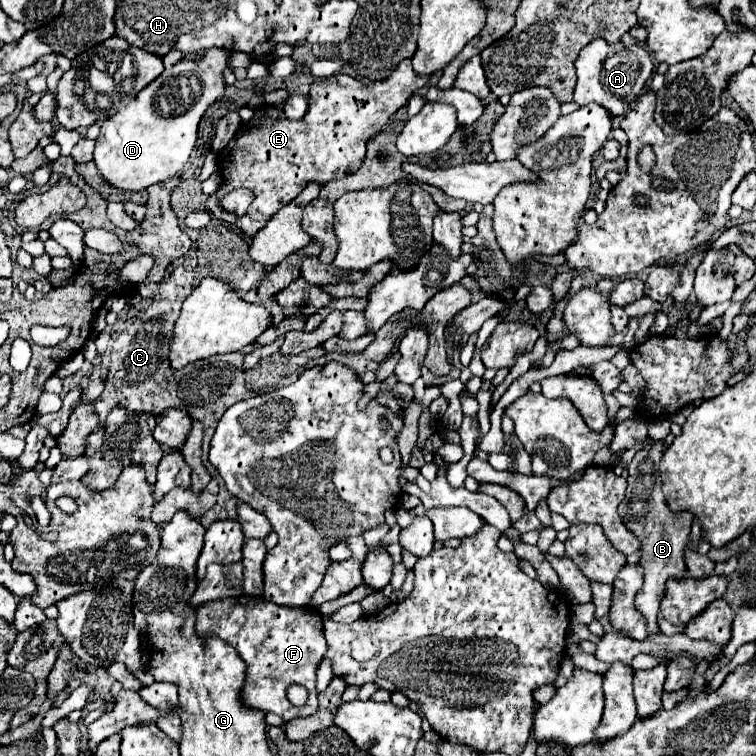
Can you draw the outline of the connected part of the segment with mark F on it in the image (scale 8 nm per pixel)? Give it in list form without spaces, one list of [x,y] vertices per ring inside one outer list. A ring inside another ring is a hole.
[[[250,595],[216,599],[196,607],[196,635],[204,639],[220,637],[240,653],[246,663],[246,689],[242,691],[244,705],[264,713],[272,711],[280,715],[284,723],[286,719],[308,717],[318,709],[316,671],[328,649],[318,609],[280,607],[262,597]],[[292,683],[304,683],[310,689],[310,701],[302,709],[294,707],[286,697],[286,687]],[[252,685],[256,685],[256,693],[250,693],[254,691]]]

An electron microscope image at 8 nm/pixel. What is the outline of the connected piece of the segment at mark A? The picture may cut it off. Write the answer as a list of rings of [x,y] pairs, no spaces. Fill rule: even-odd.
[[[594,39],[592,43],[588,43],[578,59],[576,59],[576,75],[578,75],[578,83],[576,83],[576,89],[574,89],[574,101],[578,105],[588,105],[590,101],[594,103],[600,103],[602,107],[606,107],[614,117],[618,115],[624,115],[626,113],[626,107],[630,111],[630,105],[634,103],[634,99],[642,93],[644,85],[648,83],[648,79],[654,75],[654,63],[652,63],[652,57],[650,53],[642,47],[642,45],[632,45],[632,47],[626,47],[622,43],[608,43],[606,39]]]

